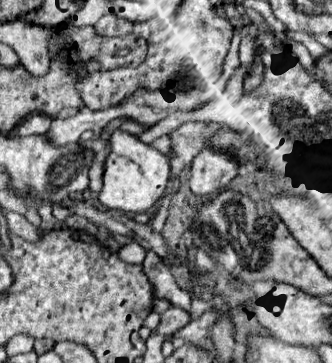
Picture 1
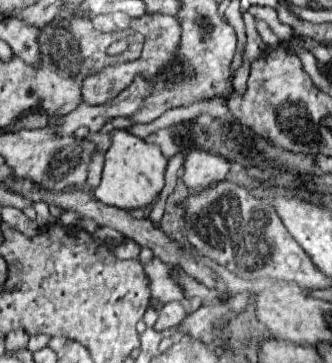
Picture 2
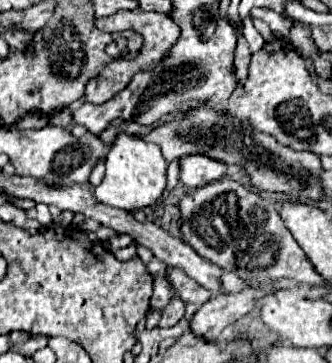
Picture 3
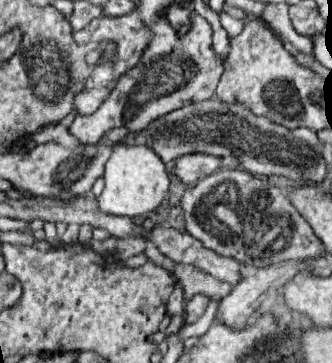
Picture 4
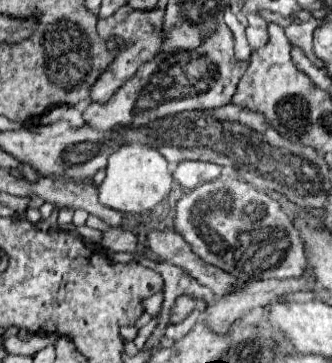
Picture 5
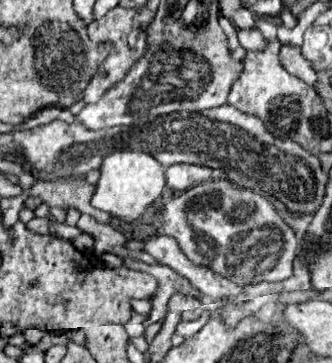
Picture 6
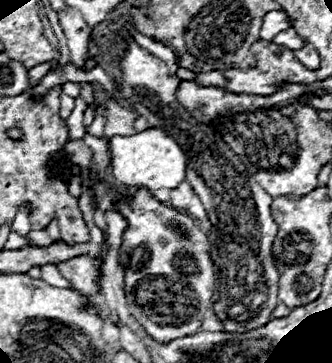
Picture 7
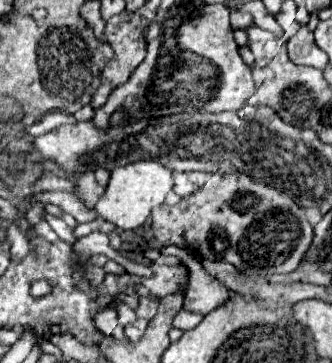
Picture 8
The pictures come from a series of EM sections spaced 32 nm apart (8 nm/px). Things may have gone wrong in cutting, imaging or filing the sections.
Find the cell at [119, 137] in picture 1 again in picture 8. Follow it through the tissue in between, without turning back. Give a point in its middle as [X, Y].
[134, 190]

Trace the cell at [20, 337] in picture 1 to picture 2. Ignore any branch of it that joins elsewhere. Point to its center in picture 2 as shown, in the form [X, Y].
[18, 338]

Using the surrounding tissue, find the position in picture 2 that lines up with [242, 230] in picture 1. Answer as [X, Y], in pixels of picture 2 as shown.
[238, 226]

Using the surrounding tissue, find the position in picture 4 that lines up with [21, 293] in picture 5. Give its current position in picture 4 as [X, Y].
[40, 314]

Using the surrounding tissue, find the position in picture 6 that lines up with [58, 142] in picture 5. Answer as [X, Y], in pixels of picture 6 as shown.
[49, 144]

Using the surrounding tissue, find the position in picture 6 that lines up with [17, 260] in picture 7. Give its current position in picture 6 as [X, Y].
[158, 347]

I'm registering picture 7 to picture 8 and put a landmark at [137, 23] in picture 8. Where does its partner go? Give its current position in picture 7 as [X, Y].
[290, 69]

